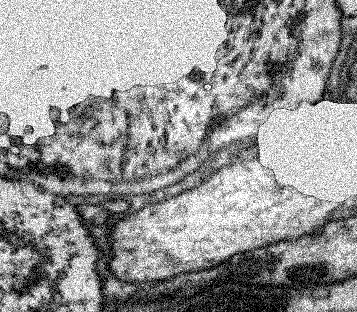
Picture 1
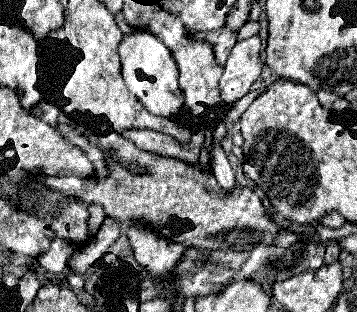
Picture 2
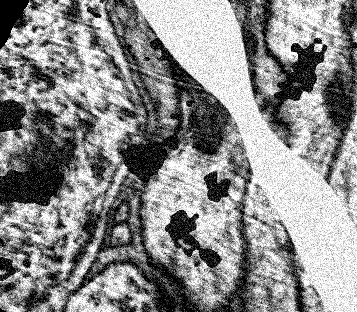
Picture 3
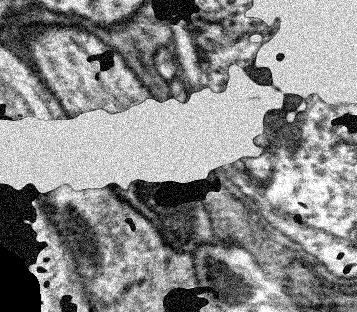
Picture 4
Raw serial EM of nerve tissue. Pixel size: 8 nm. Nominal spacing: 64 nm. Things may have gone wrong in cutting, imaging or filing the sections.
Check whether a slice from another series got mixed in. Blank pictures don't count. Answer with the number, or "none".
2

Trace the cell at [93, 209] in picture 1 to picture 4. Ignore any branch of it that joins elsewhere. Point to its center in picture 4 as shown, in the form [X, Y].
[165, 65]

